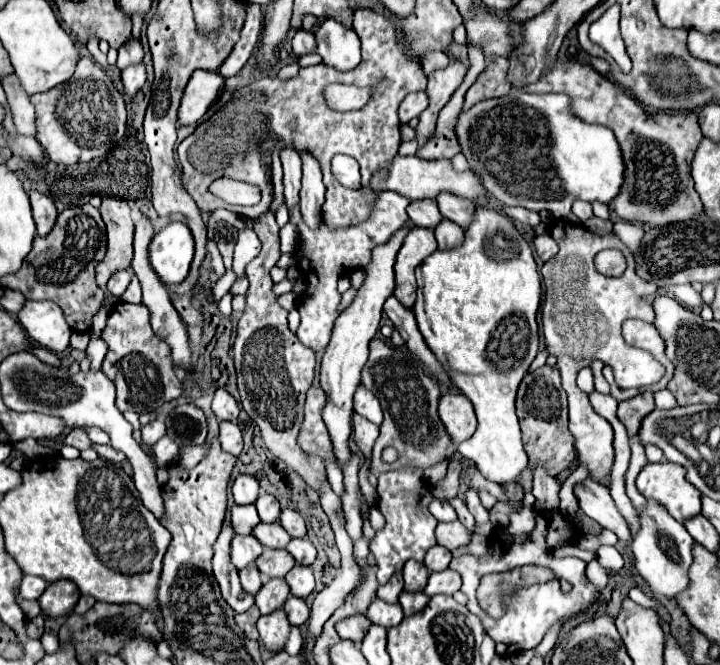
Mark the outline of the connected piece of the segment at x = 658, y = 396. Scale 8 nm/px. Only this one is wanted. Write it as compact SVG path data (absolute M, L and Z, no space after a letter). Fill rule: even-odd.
M663 389L663 391L655 393L655 405L657 405L657 409L673 409L673 407L677 407L677 399L673 393Z

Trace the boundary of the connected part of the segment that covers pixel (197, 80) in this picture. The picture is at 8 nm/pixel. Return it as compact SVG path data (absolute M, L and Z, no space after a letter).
M195 71L187 83L185 95L179 107L179 123L191 125L197 123L207 109L219 99L225 79L219 73Z

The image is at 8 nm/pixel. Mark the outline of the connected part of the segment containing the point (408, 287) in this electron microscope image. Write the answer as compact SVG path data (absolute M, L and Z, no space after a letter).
M413 227L409 229L395 261L395 291L393 295L403 303L403 307L411 309L415 303L415 267L437 249L437 241L433 229Z

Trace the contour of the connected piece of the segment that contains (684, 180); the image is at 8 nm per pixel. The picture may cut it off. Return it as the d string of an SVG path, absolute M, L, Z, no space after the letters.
M557 59L537 83L521 87L523 93L565 93L571 103L569 111L579 117L585 123L595 123L595 125L605 125L609 127L623 153L623 163L625 163L625 179L621 185L619 195L609 203L611 211L629 223L643 223L651 227L665 227L671 223L679 221L691 221L703 213L701 199L697 191L691 185L691 161L697 151L699 141L703 139L703 133L697 123L697 115L693 111L657 111L657 113L647 113L639 101L635 101L629 93L625 93L619 85L609 81L607 77L599 75L593 67L581 65L575 61L561 61Z

